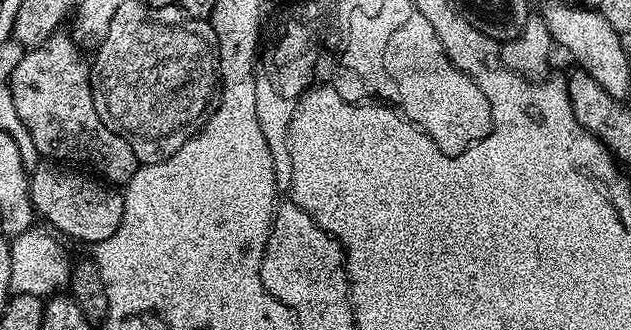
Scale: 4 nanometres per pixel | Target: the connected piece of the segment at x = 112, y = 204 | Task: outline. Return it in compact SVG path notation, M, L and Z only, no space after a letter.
M38 164L32 167L29 187L34 211L40 217L42 214L54 231L62 230L69 238L96 244L113 235L123 220L124 197L118 191L116 194L112 185L88 173L57 164Z

